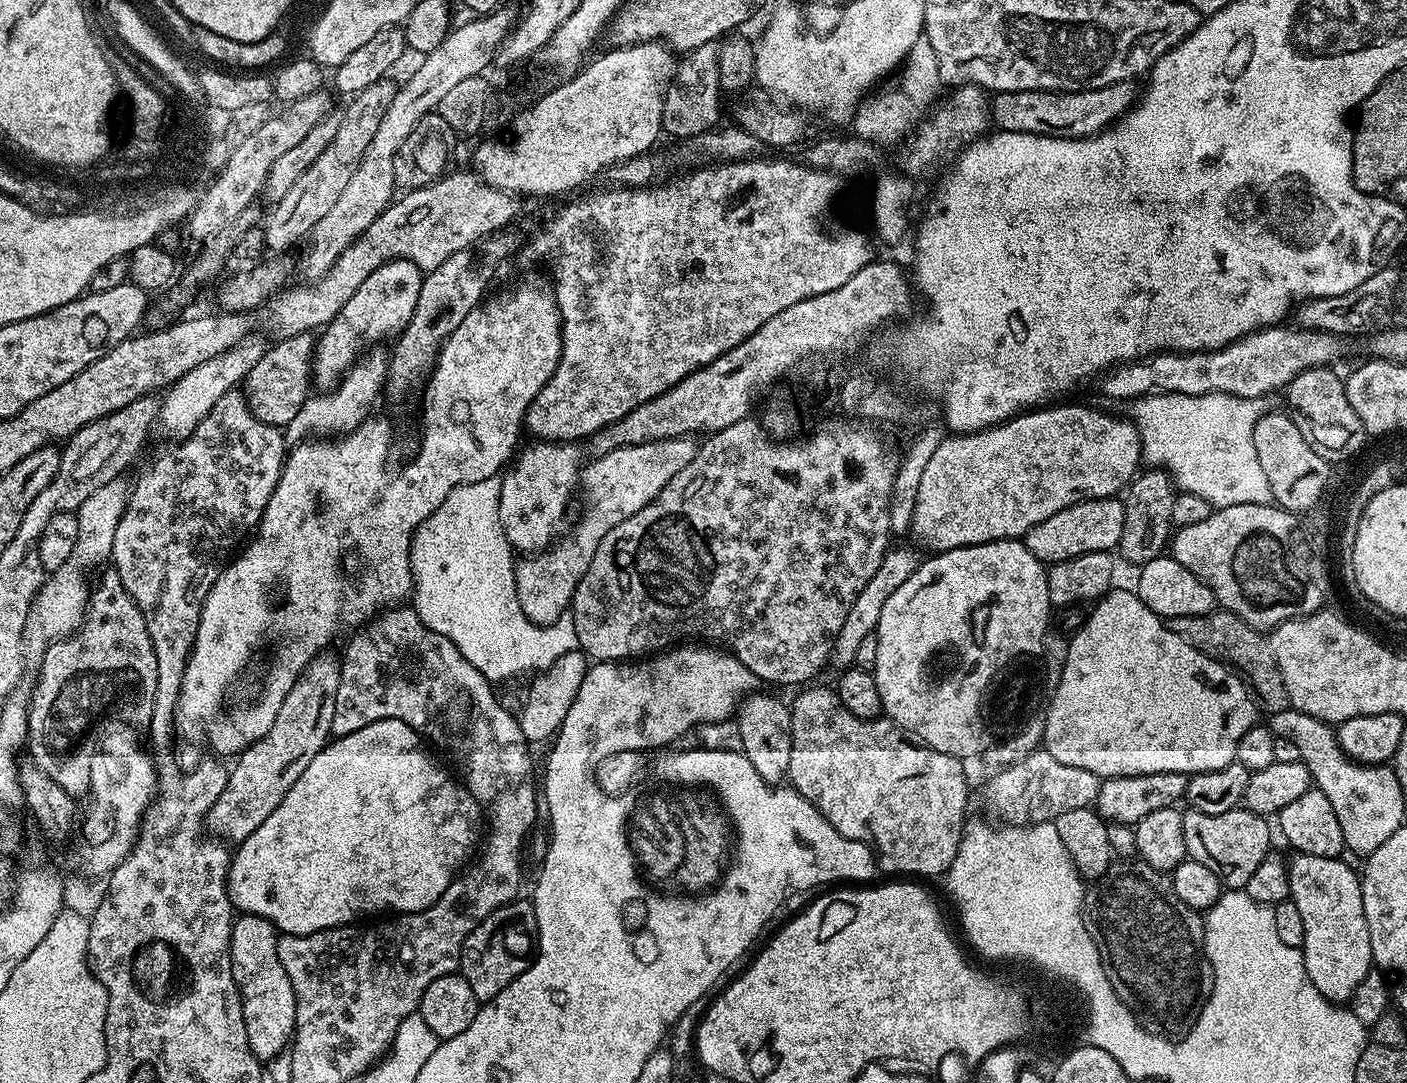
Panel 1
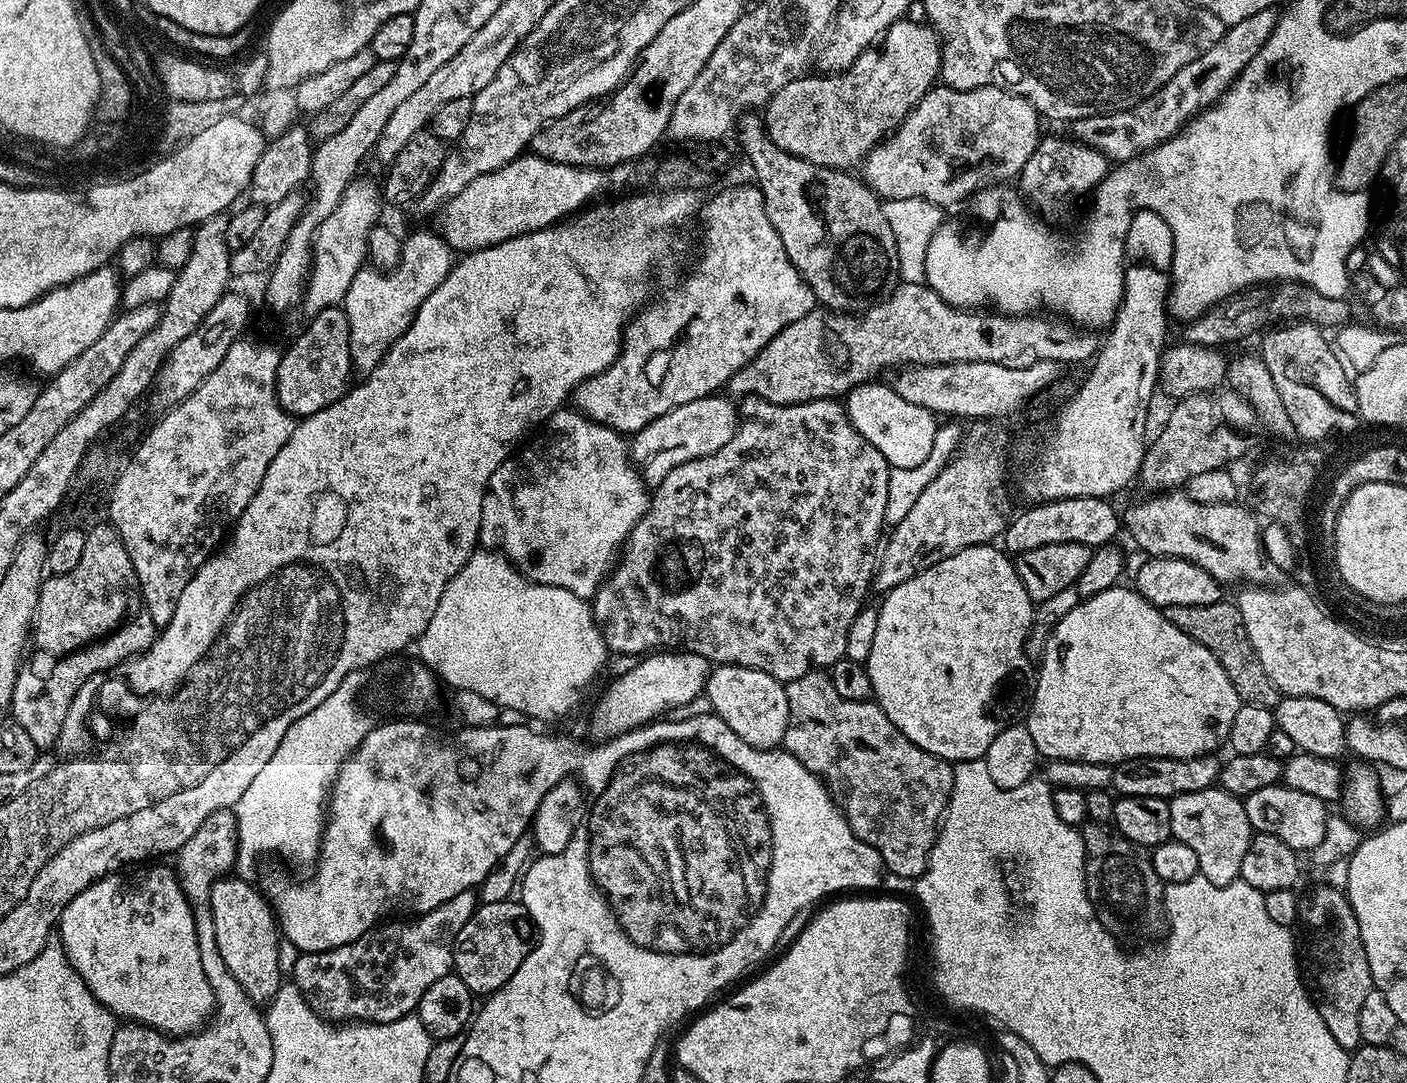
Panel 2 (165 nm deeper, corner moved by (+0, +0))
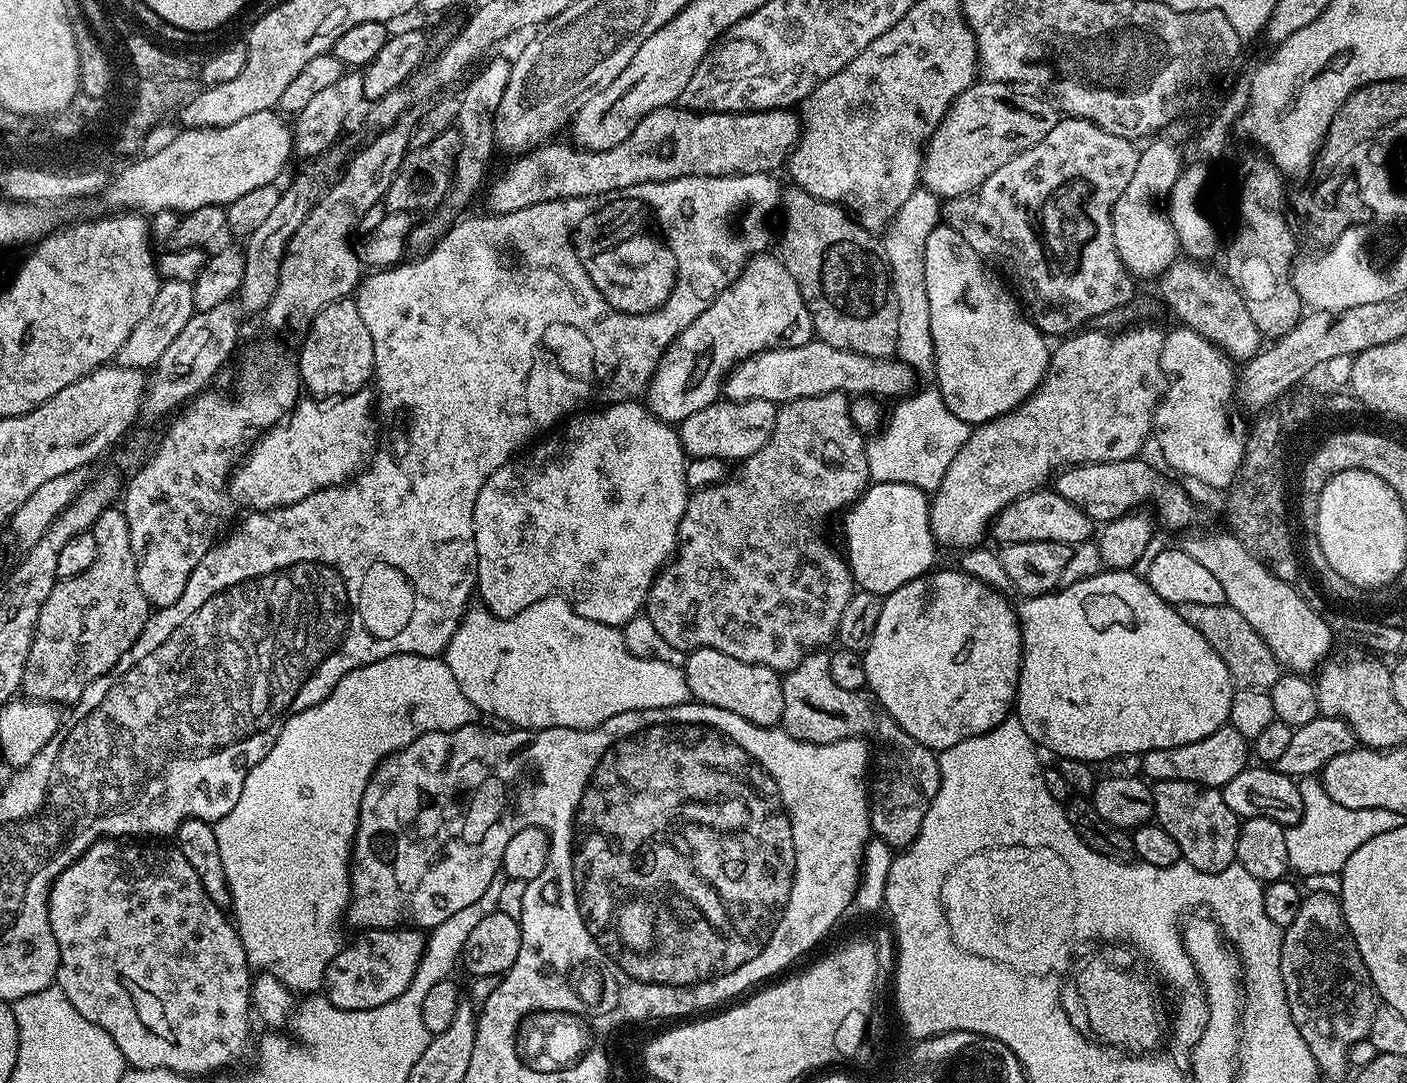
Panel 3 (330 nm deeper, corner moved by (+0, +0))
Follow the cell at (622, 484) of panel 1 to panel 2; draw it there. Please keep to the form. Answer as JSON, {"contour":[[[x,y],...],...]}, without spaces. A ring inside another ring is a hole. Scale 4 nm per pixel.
{"contour":[[[724,394],[703,396],[694,402],[686,402],[662,418],[654,418],[641,432],[635,433],[630,440],[630,455],[645,485],[655,486],[678,466],[703,456],[714,454],[734,438],[738,423],[738,408]]]}

